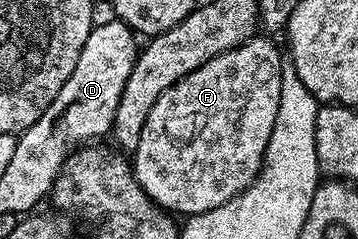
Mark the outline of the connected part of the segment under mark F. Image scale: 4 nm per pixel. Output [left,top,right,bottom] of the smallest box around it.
[133,39,285,217]

